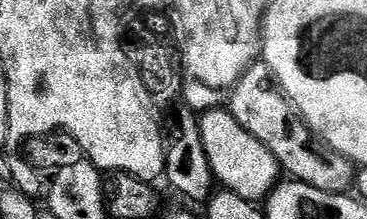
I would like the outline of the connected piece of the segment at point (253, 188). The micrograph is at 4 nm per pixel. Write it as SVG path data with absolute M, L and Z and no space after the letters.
M227 108L208 109L198 117L200 127L200 142L204 148L206 159L212 168L212 176L220 181L225 190L242 199L260 203L276 188L282 177L280 165L270 155L270 151L258 139L232 118Z

